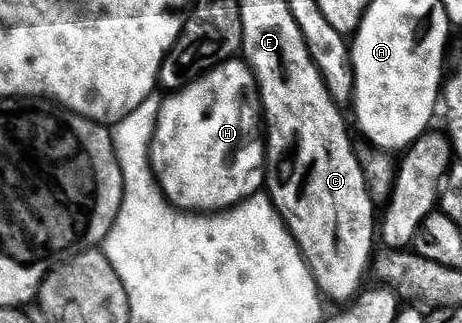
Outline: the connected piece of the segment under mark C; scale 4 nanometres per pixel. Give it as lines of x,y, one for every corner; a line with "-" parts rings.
306,47
304,52
298,52
294,58
286,58
286,80
256,80
256,89
260,91
260,105
263,117
266,119
266,193
272,199
274,208
278,208
286,228
294,236
321,295
325,299
333,298
336,302
344,302
340,304
351,303
361,291
362,285
360,286
360,284
364,280
364,273
366,275
369,273
370,263
374,258
372,245
378,242
378,208
376,212
377,203
368,190
364,169
356,155
357,147
352,146
352,138
348,135
348,126
344,123
345,111
337,106
336,101
330,96
324,78
318,72
314,60
310,56
309,47

